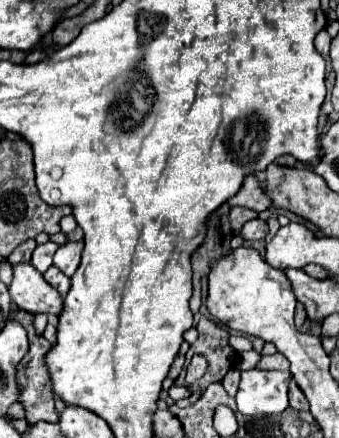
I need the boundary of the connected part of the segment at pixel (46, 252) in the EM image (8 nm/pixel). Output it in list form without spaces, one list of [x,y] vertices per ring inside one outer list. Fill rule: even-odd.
[[[47,241],[45,245],[37,245],[37,249],[33,251],[33,259],[31,259],[31,265],[39,271],[39,273],[45,273],[53,263],[53,253],[57,251],[57,243],[53,241]]]

